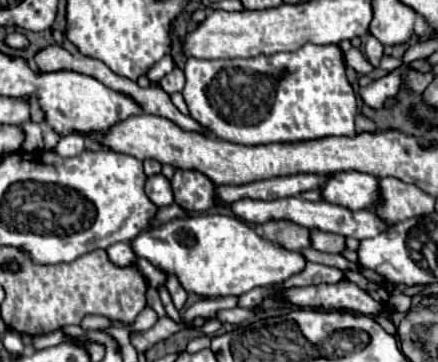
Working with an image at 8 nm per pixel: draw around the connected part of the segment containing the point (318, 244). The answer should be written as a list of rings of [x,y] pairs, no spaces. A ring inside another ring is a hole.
[[[310,231],[312,239],[312,249],[324,251],[324,253],[342,253],[344,249],[344,237],[336,233],[326,233],[326,231]]]

